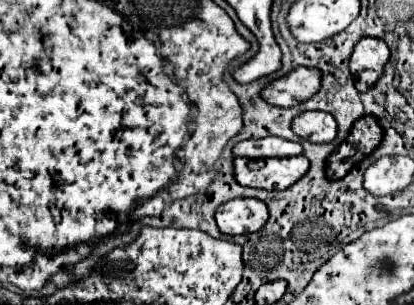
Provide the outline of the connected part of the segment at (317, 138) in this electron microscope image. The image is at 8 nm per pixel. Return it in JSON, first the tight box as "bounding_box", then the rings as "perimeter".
{"bounding_box":[291,111,337,143],"perimeter":[[[305,111],[297,115],[291,129],[311,143],[329,143],[337,135],[335,119],[323,111]]]}

